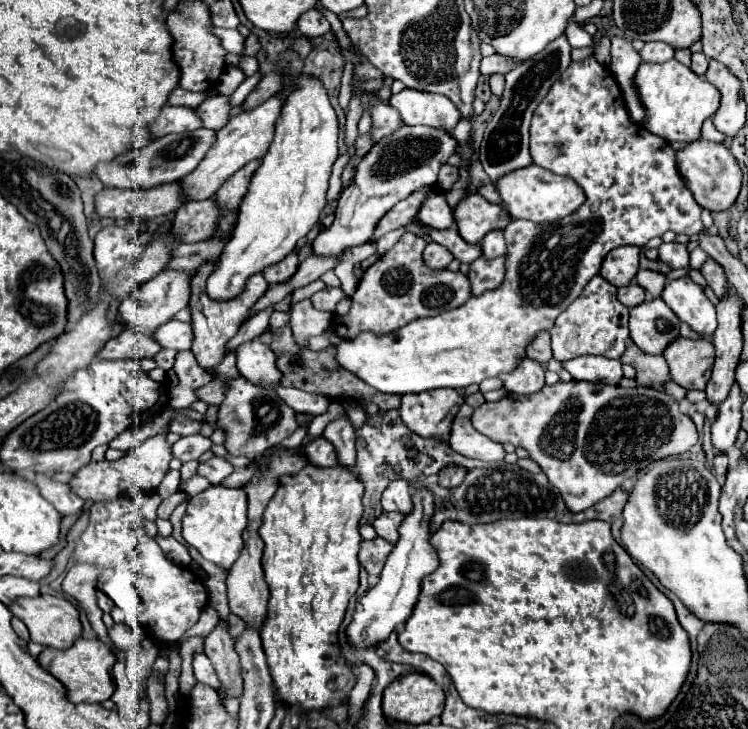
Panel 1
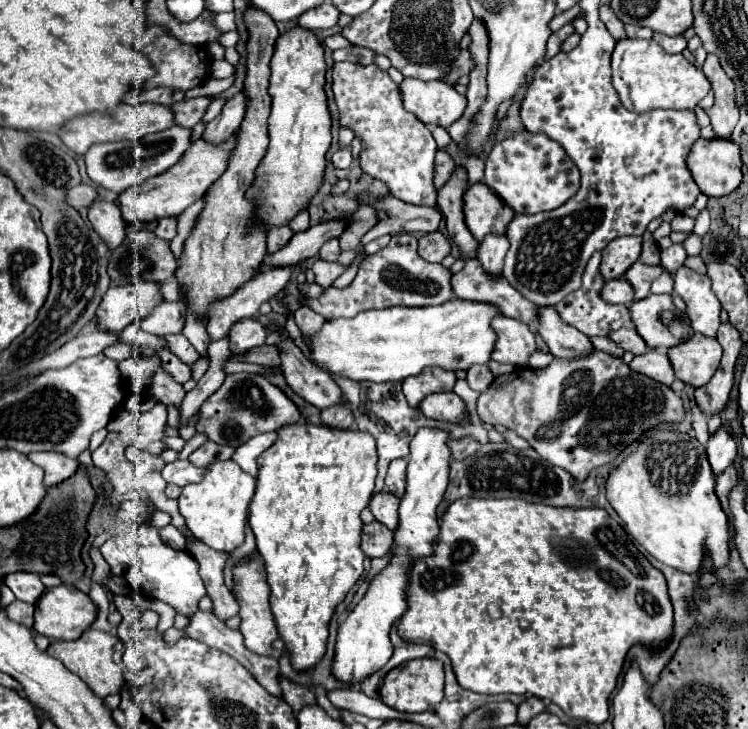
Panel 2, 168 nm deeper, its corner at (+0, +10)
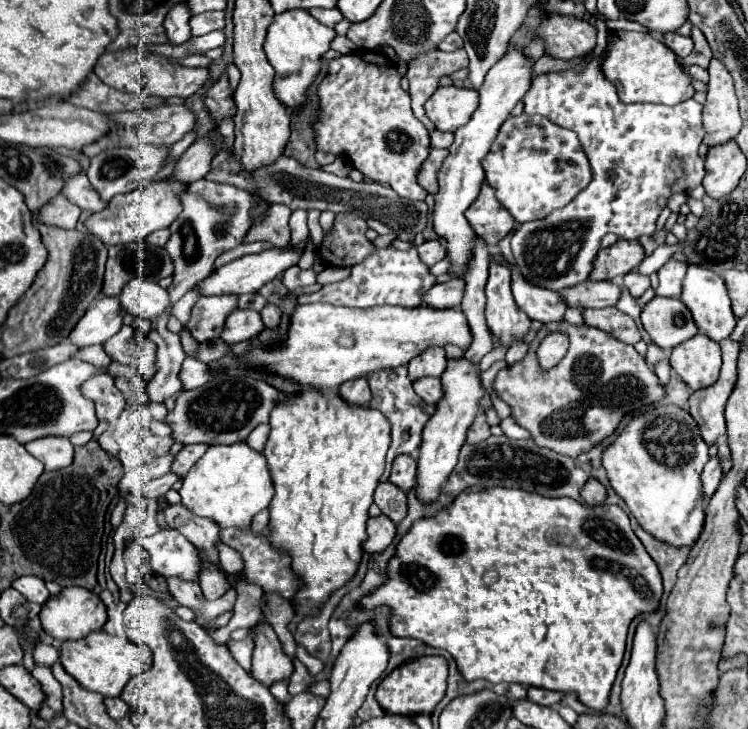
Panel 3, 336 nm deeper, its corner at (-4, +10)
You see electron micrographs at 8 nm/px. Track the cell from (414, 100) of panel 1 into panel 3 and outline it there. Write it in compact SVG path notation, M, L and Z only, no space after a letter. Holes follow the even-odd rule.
M441 86L425 104L425 114L433 120L437 130L455 132L459 126L467 124L471 114L477 110L479 94L471 88Z

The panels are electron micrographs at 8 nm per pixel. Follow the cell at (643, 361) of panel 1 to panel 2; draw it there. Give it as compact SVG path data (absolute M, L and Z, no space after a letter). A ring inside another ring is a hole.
M623 326L619 330L609 332L609 340L613 340L623 350L631 350L633 354L643 354L647 350L647 344L637 334L637 330L631 328L631 326Z

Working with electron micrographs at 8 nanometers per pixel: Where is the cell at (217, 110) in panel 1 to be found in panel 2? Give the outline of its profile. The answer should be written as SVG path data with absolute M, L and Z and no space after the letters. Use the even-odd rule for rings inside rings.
M193 98L193 100L181 100L177 104L171 104L175 124L181 128L193 128L203 118L209 102L211 102L209 98Z

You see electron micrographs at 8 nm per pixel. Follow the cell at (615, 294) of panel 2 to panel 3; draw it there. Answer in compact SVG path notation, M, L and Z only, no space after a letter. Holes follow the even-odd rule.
M587 280L579 286L561 292L561 298L573 308L609 308L621 298L621 290L615 282L593 282Z

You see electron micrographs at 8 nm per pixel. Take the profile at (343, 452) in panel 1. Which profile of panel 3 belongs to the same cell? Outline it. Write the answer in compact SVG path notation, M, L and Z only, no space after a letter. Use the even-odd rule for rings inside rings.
M267 304L267 306L263 308L261 316L263 316L265 326L271 328L271 330L275 330L275 328L279 326L279 320L281 320L281 308L275 306L275 304Z

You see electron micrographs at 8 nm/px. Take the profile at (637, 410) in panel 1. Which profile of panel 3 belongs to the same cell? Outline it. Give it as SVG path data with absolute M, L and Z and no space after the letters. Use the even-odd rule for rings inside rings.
M569 322L543 324L525 360L503 368L493 382L493 390L497 398L511 406L511 418L531 432L535 444L571 458L589 452L595 444L611 436L623 416L637 414L667 396L653 368L647 366L645 358L639 356L633 346L587 324L573 326ZM551 332L567 334L571 344L565 358L555 368L545 370L539 368L537 348L543 336Z

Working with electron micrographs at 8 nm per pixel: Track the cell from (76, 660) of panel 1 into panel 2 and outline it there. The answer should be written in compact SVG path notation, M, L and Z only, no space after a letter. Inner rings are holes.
M87 630L79 640L71 640L71 642L53 642L47 648L49 656L59 658L73 674L77 674L91 690L95 696L105 698L109 694L119 694L125 678L123 678L123 640L119 640L113 634L101 632L101 630Z

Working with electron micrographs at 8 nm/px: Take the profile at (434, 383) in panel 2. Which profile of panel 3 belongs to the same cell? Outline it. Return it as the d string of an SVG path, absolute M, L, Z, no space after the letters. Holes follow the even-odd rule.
M427 348L423 354L409 362L409 380L419 380L423 376L439 378L447 368L447 358L443 348Z

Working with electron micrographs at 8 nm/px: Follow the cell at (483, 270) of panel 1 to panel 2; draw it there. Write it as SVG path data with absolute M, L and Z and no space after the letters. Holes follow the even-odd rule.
M471 260L471 264L465 264L465 268L451 278L451 288L455 298L459 300L485 302L499 308L501 314L523 320L533 330L537 326L535 308L533 308L535 304L523 298L523 294L515 290L505 278L487 280L487 276L483 276L483 268L479 260Z

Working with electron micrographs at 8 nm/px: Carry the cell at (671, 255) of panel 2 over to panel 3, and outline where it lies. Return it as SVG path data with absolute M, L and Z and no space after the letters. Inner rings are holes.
M669 260L657 274L659 274L659 288L655 290L657 296L679 298L681 296L681 280L685 276L685 264L679 260Z

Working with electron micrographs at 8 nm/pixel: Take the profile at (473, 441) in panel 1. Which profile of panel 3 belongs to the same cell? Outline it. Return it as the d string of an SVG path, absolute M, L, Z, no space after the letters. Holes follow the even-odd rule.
M421 378L413 384L413 388L425 404L437 404L443 398L443 386L439 378Z

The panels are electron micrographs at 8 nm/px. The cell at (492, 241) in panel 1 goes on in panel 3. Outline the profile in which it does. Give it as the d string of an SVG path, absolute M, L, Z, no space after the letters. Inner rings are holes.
M491 260L485 294L487 326L501 346L511 348L515 340L525 338L531 328L531 320L521 312L521 308L515 308L515 300L511 296L511 270L505 264L495 264L495 260Z

